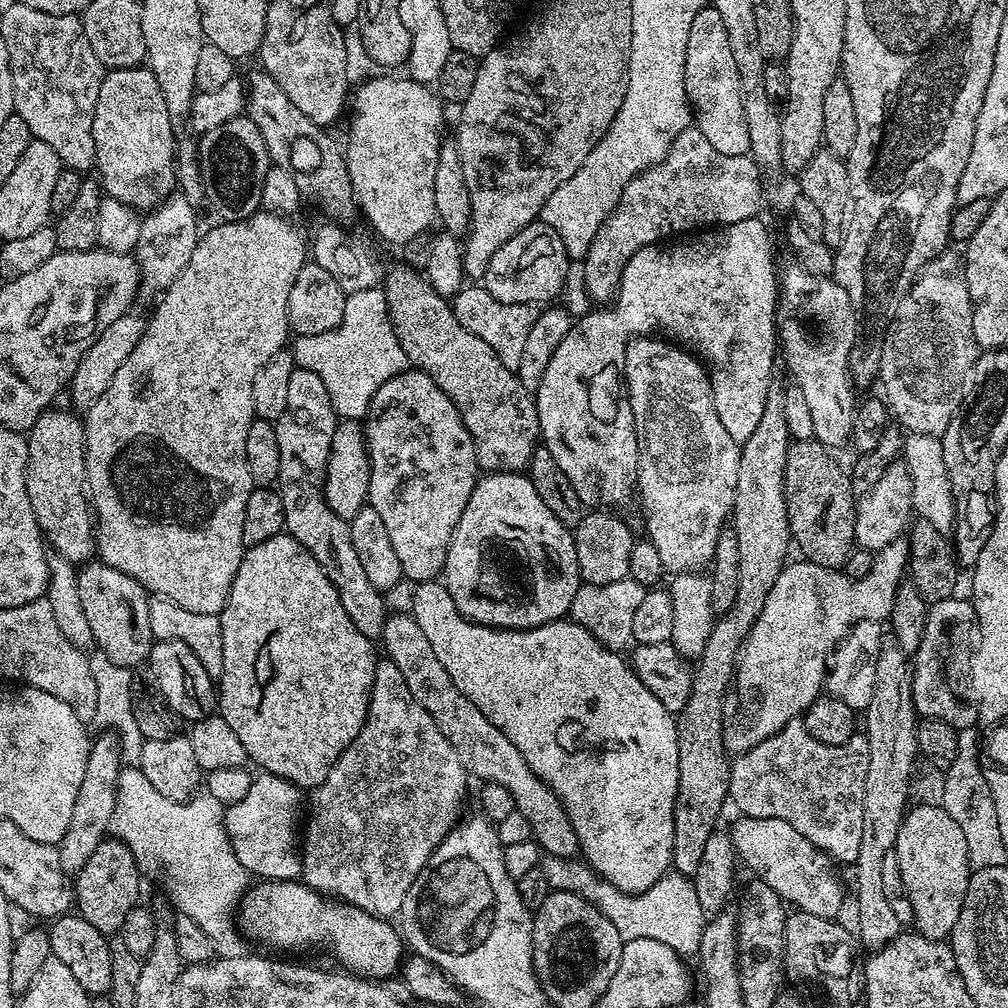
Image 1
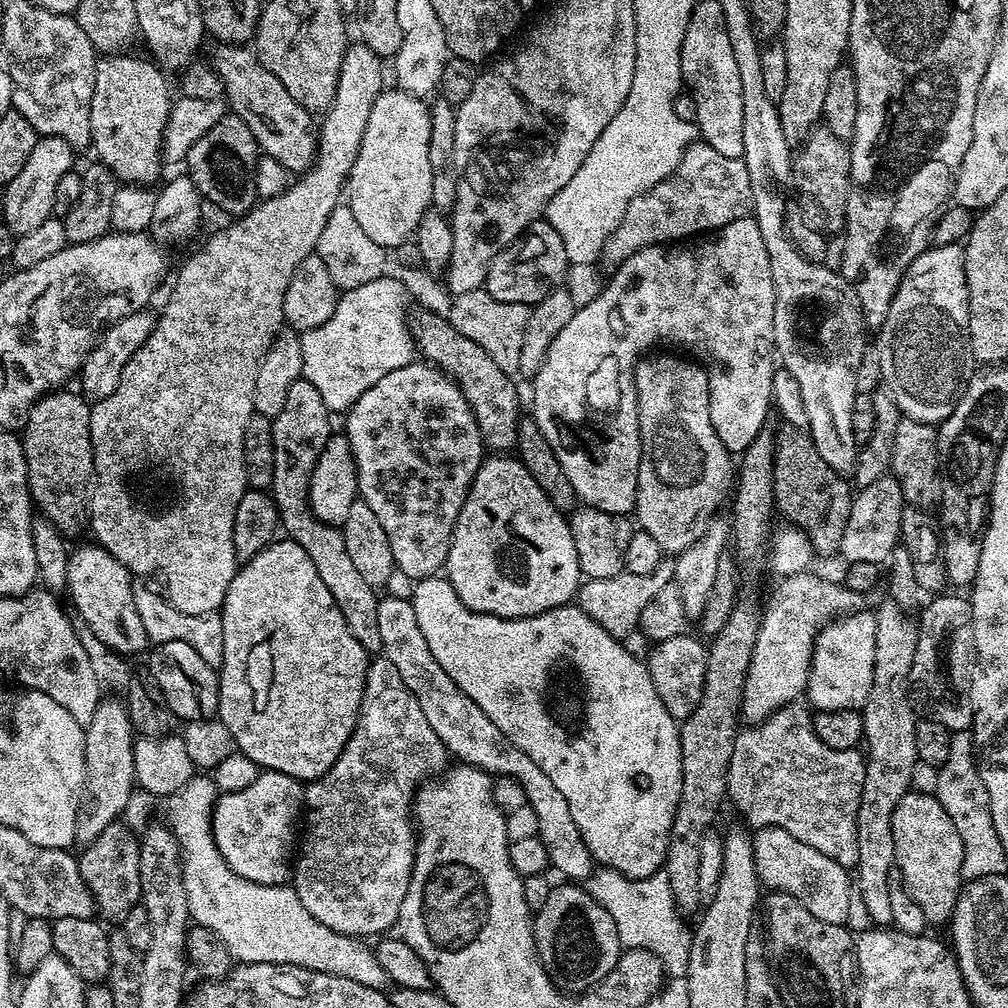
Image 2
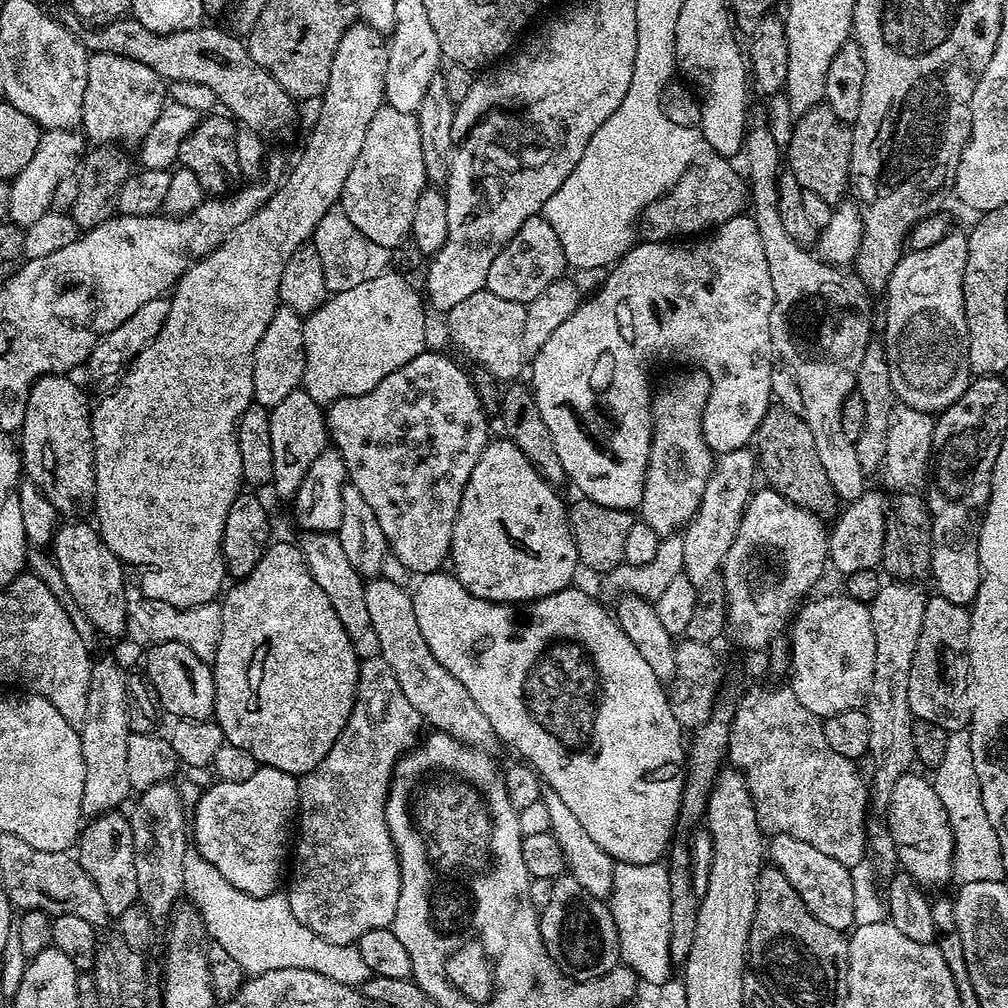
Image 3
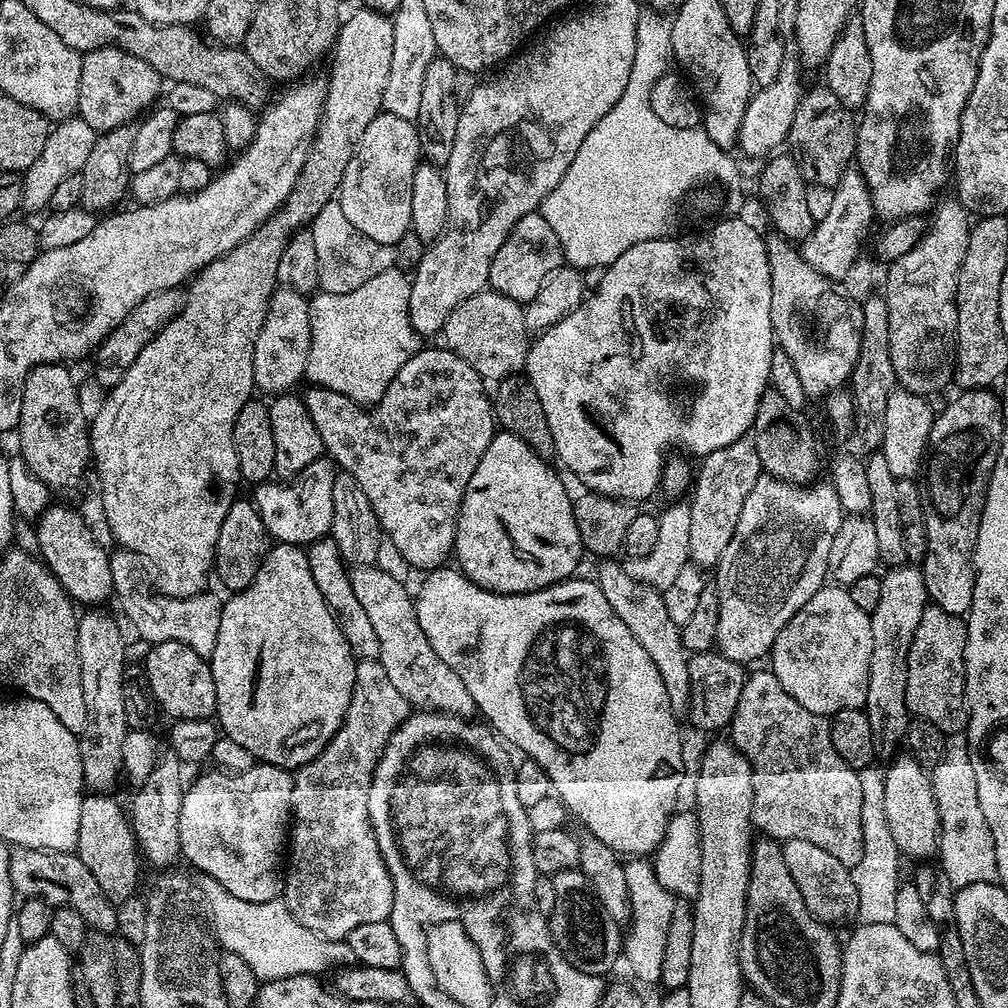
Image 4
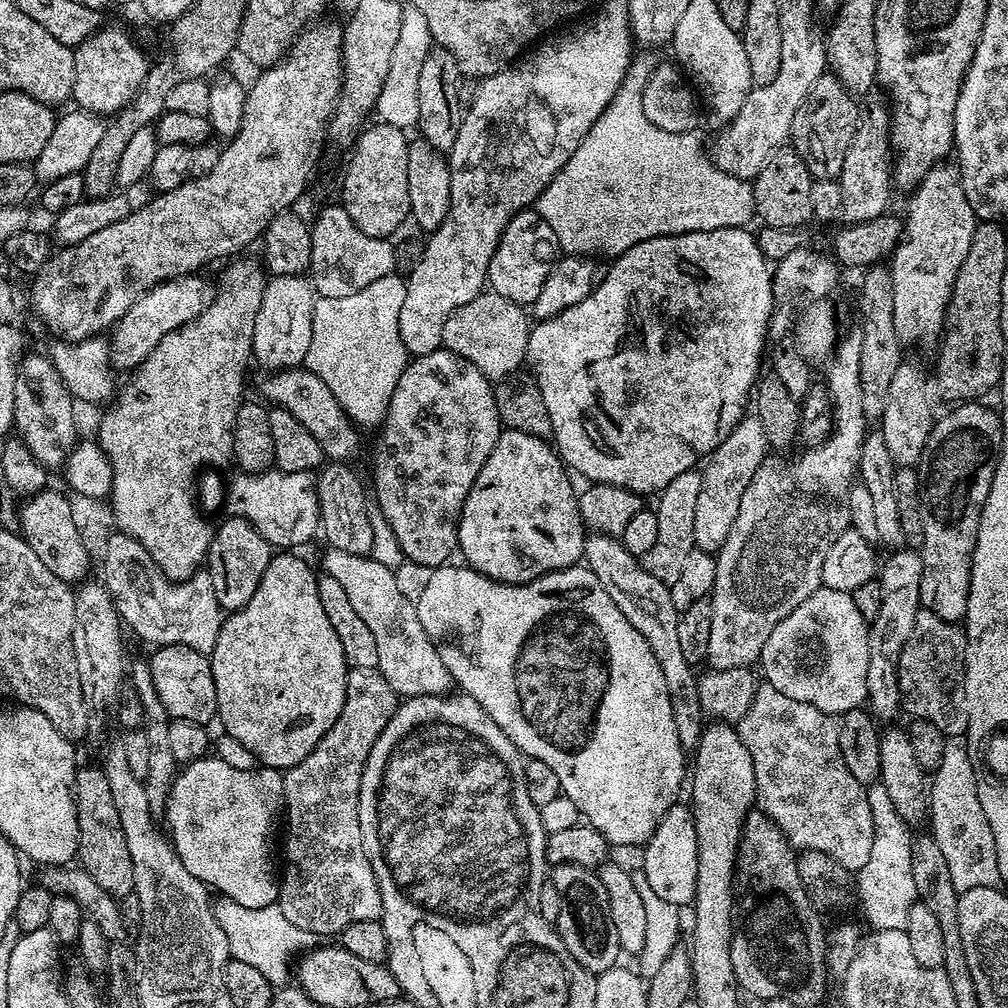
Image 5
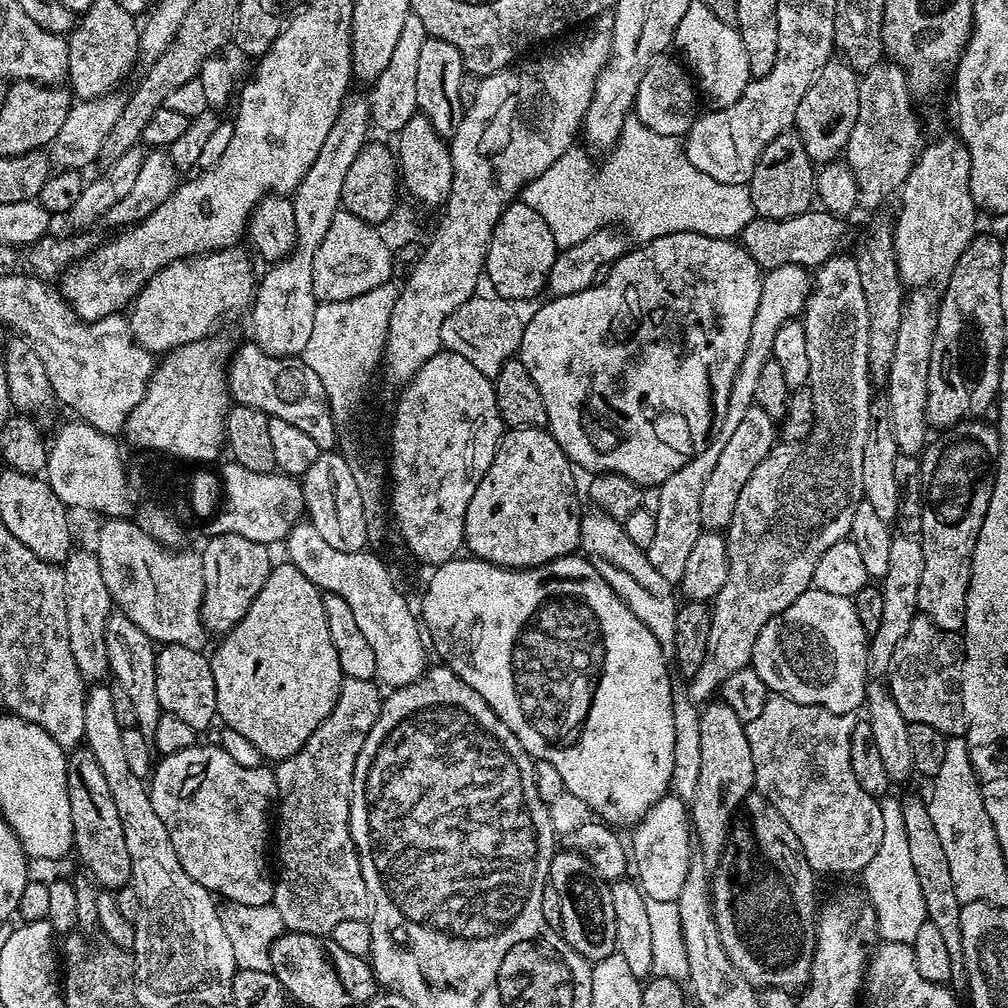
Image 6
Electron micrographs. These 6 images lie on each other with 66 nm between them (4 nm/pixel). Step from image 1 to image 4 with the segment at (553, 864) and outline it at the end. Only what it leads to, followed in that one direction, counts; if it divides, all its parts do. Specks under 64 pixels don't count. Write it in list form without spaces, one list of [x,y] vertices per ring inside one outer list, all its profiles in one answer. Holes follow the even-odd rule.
[[[632,858],[624,865],[626,870],[626,890],[630,894],[630,910],[632,919],[630,927],[622,940],[622,952],[628,956],[628,964],[638,979],[659,981],[662,974],[662,954],[666,950],[666,930],[670,927],[670,914],[674,914],[677,901],[672,893],[658,882],[658,874],[654,870],[652,860],[648,858]]]

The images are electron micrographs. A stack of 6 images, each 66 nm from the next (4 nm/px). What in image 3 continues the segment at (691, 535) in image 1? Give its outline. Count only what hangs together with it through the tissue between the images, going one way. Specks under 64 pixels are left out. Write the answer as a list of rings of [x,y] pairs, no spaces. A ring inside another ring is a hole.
[[[701,368],[680,370],[652,393],[652,441],[638,516],[663,538],[679,533],[694,518],[702,490],[712,476],[714,453],[704,441],[704,411],[712,383]]]

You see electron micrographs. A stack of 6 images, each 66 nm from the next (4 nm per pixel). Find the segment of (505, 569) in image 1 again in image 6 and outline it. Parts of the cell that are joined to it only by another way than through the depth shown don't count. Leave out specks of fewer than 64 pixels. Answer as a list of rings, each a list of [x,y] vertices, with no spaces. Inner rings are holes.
[[[508,430],[500,438],[500,449],[494,454],[494,462],[490,470],[486,470],[484,480],[478,482],[478,490],[474,490],[474,498],[470,498],[470,506],[466,514],[466,526],[464,527],[464,543],[467,551],[475,559],[488,560],[503,568],[537,568],[557,560],[563,556],[571,556],[580,546],[580,518],[579,511],[572,512],[572,472],[574,468],[571,463],[566,462],[566,457],[561,448],[557,448],[556,441],[551,439],[549,433],[544,430]]]

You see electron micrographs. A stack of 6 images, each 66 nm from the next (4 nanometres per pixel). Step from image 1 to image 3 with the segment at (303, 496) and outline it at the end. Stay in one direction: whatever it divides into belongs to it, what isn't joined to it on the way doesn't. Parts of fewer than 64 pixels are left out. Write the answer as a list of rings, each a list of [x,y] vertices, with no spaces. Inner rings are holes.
[[[298,387],[283,402],[278,402],[269,411],[270,447],[274,449],[274,474],[270,485],[280,496],[295,497],[298,486],[302,486],[302,478],[306,478],[306,470],[314,463],[314,458],[329,447],[328,421],[325,409],[315,400],[311,391]],[[301,531],[299,535],[298,547],[304,555],[306,566],[310,574],[314,574],[314,582],[318,582],[326,598],[330,598],[330,606],[334,606],[334,614],[338,614],[338,619],[342,621],[342,630],[346,630],[357,656],[361,660],[379,656],[378,634],[374,634],[374,622],[370,622],[370,610],[366,610],[366,580],[358,574],[358,570],[354,570],[354,566],[350,566],[339,535],[334,532],[306,531]]]

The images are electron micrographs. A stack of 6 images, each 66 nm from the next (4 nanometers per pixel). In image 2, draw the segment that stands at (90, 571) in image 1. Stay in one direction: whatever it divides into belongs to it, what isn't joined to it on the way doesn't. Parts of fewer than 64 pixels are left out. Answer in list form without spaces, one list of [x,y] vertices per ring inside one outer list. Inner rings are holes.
[[[89,542],[69,551],[66,596],[72,599],[71,607],[83,621],[89,623],[100,642],[104,642],[110,650],[124,658],[131,658],[135,652],[143,653],[150,644],[146,630],[142,626],[142,618],[138,618],[138,606],[134,602],[135,593],[132,573],[102,545]]]

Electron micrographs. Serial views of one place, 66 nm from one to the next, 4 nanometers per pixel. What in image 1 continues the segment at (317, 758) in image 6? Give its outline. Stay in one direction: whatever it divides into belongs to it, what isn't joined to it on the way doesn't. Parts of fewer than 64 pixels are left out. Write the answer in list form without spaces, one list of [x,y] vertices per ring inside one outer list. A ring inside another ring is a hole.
[[[386,658],[377,659],[366,722],[358,734],[358,738],[354,738],[354,742],[350,742],[350,746],[346,746],[346,750],[340,755],[338,762],[334,762],[330,774],[326,774],[326,778],[318,787],[311,789],[312,801],[309,804],[307,801],[306,804],[306,823],[302,828],[303,883],[322,896],[354,906],[371,916],[395,917],[399,913],[400,907],[406,902],[406,894],[410,890],[414,878],[418,878],[418,874],[426,866],[426,862],[434,854],[436,847],[446,838],[449,830],[456,827],[458,823],[456,815],[460,812],[460,803],[464,800],[464,791],[467,790],[468,783],[470,783],[470,777],[465,772],[454,746],[450,746],[450,742],[442,734],[442,730],[438,730],[434,718],[430,718],[430,714],[414,698],[414,694],[410,694],[410,686],[406,686],[406,681],[402,679],[398,666],[394,666],[394,662],[390,662]]]

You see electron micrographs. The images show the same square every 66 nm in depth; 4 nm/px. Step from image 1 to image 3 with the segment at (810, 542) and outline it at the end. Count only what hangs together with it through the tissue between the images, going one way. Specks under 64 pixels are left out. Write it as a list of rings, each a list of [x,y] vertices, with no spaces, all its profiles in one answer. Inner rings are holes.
[[[779,406],[769,407],[768,413],[756,427],[754,451],[758,457],[758,468],[763,483],[774,489],[782,498],[795,504],[801,504],[821,518],[837,515],[838,497],[834,486],[830,486],[830,477],[818,459],[818,449],[814,446],[814,434],[806,426],[803,415],[791,412]]]

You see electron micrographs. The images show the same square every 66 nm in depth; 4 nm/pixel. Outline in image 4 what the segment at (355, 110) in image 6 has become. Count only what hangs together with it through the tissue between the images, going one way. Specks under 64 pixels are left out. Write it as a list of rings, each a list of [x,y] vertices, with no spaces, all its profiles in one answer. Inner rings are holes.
[[[277,287],[262,330],[258,330],[254,342],[254,378],[253,385],[271,394],[288,394],[299,380],[305,379],[304,371],[310,354],[310,314],[305,293],[296,292],[293,288]]]

